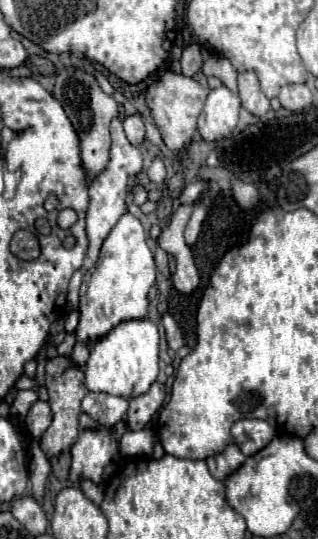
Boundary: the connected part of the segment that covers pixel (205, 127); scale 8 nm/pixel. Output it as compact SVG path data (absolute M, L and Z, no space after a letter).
M226 87L212 89L198 117L198 133L204 141L216 141L230 133L238 123L240 99Z

